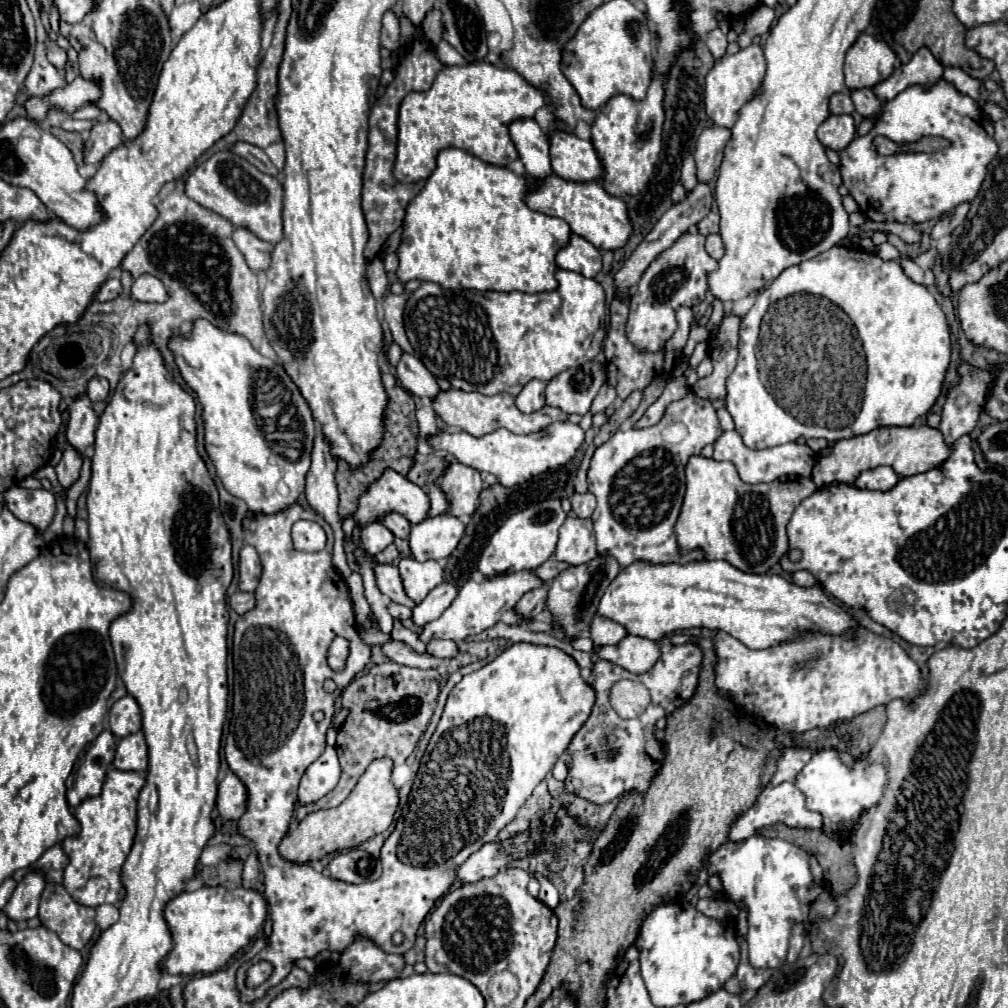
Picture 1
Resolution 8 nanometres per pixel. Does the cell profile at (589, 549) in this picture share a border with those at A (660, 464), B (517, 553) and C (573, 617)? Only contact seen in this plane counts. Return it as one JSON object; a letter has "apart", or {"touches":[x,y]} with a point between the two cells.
{"A":{"touches":[594,535]},"B":{"touches":[558,535]},"C":{"touches":[583,563]}}

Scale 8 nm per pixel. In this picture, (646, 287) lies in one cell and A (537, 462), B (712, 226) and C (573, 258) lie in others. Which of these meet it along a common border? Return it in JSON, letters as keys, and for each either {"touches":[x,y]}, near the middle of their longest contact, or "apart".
{"A":"apart","B":{"touches":[701,233]},"C":"apart"}

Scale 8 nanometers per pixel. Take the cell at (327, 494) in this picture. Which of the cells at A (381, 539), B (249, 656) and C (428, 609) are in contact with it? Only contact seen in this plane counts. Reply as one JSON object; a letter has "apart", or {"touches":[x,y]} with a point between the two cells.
{"A":"apart","B":{"touches":[333,541]},"C":"apart"}

